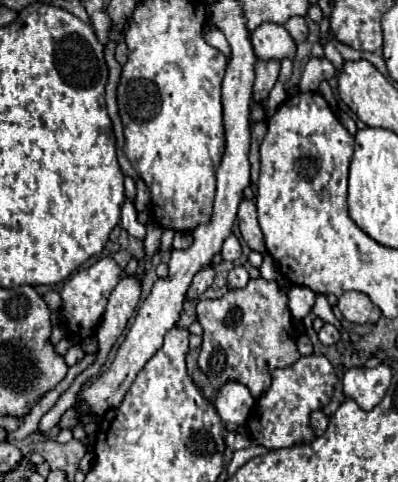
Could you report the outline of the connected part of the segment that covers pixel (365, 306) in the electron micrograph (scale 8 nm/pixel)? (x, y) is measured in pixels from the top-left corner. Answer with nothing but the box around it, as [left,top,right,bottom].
[338,291,380,323]

